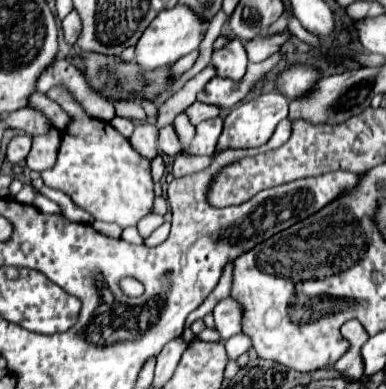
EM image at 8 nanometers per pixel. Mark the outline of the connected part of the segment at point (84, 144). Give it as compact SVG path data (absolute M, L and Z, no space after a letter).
M55 86L47 96L57 102L67 114L69 124L63 130L57 162L53 168L41 172L47 186L65 192L79 208L87 210L95 220L117 222L121 228L137 226L141 218L153 212L153 178L151 160L141 156L109 122L91 118L65 86Z

